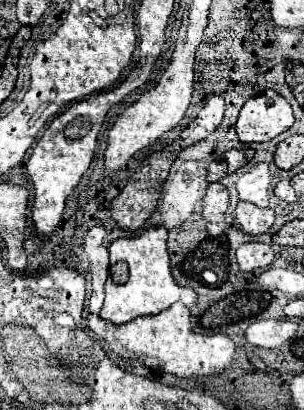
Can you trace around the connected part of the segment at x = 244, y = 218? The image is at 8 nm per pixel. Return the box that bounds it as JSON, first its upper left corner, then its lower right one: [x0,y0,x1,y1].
[235,202,275,236]

